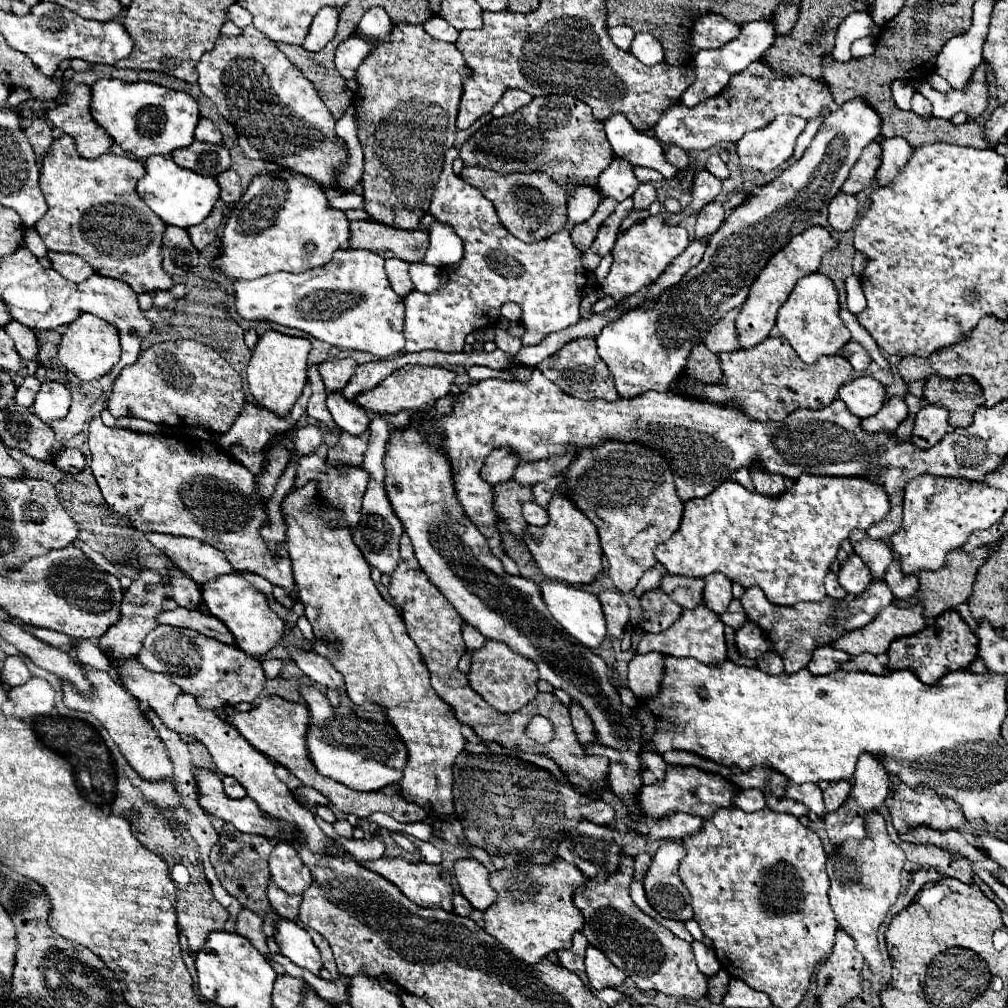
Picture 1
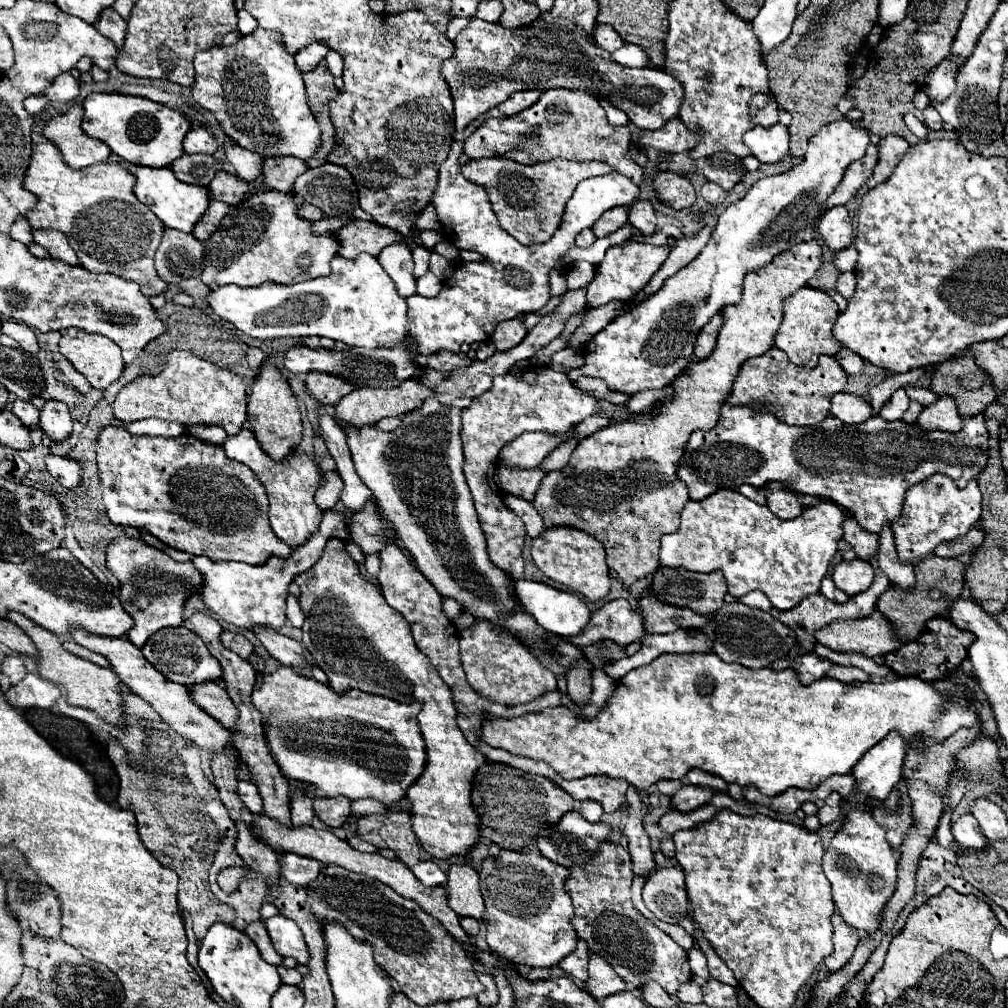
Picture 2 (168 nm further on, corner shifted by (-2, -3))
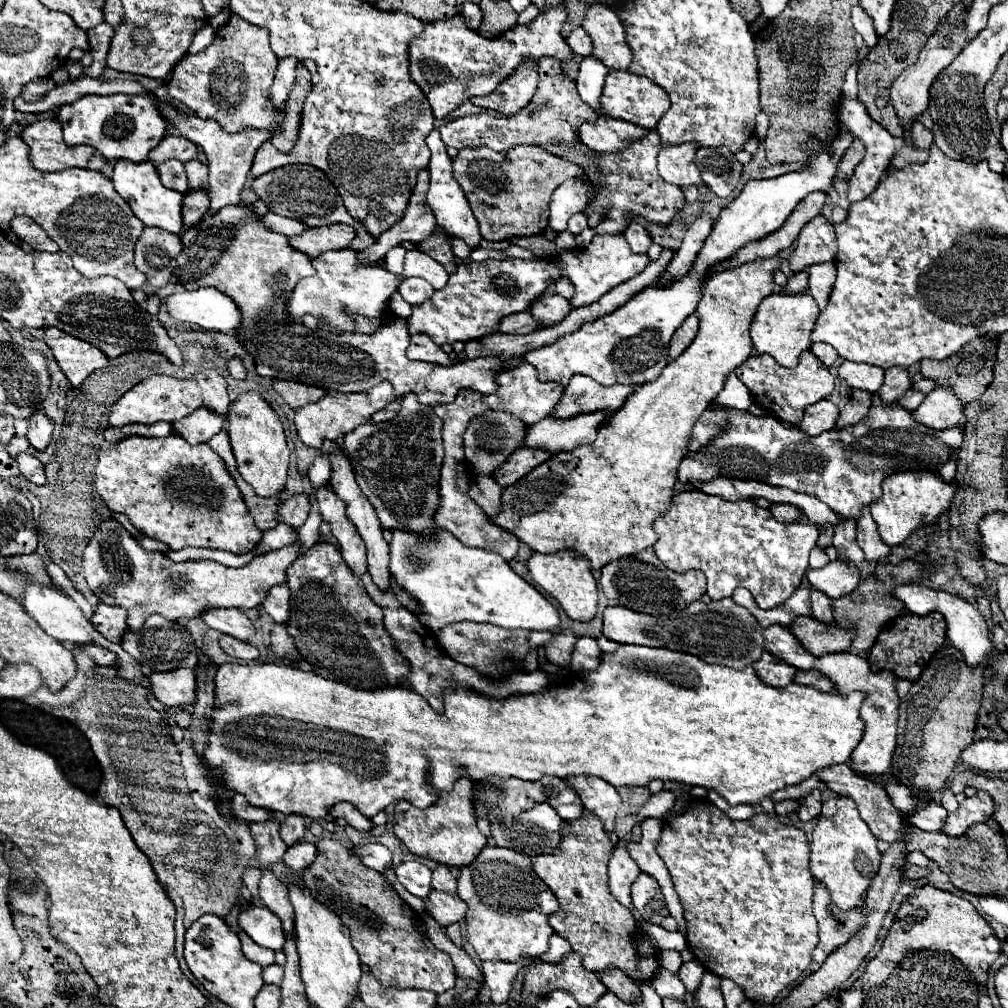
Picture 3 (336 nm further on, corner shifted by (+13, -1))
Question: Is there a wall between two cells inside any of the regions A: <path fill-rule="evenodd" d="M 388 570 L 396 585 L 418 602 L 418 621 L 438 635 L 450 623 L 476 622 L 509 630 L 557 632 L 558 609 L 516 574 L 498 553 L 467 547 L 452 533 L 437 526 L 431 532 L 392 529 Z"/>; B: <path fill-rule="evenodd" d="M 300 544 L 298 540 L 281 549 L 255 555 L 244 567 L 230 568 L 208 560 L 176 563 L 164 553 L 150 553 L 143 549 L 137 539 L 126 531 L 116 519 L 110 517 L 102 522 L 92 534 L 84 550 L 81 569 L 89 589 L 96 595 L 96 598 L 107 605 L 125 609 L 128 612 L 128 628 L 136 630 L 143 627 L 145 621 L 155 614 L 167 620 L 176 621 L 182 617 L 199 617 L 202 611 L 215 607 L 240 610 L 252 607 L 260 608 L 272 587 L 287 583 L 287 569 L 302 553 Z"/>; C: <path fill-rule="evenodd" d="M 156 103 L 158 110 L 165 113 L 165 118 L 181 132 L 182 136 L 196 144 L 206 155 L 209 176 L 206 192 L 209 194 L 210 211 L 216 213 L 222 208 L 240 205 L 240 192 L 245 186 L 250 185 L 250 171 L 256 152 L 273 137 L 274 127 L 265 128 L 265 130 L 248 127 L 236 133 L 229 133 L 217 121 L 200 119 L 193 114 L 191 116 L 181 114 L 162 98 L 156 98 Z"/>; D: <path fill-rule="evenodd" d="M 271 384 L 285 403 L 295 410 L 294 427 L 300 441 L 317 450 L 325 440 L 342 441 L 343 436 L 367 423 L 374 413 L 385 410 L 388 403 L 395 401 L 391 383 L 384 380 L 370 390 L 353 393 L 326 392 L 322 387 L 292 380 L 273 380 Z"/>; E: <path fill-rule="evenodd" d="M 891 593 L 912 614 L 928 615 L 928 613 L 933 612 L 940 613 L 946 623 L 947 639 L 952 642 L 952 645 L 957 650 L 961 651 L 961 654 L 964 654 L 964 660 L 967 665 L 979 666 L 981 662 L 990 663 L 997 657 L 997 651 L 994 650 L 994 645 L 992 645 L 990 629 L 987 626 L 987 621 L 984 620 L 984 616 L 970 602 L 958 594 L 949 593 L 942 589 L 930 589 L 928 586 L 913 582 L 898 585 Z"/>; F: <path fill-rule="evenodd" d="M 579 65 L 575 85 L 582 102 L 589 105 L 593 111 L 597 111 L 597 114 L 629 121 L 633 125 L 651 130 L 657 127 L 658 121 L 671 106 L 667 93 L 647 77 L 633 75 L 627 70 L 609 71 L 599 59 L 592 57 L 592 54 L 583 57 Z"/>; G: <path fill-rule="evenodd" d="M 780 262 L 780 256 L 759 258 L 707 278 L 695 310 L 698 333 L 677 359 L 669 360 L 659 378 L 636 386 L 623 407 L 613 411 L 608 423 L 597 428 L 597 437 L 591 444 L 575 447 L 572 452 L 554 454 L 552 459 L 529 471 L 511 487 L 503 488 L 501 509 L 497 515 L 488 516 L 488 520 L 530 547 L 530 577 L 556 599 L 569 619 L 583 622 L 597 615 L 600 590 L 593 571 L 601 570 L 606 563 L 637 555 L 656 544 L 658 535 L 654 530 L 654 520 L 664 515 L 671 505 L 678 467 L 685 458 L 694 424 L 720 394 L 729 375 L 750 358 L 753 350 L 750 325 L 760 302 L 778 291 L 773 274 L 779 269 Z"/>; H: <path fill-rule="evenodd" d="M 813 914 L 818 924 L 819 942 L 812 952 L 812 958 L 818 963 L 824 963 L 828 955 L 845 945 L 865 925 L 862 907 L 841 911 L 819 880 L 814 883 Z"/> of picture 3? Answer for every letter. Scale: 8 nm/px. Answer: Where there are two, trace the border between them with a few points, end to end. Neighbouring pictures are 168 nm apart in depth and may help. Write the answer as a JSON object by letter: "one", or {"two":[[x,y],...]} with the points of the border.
{"A":"one","B":"one","C":"one","D":{"two":[[327,392],[314,402],[300,406],[295,410]]},"E":"one","F":{"two":[[609,71],[604,79],[598,100],[599,109],[602,113]]},"G":{"two":[[532,552],[549,554],[569,549],[575,554],[583,556],[593,570]]},"H":"one"}

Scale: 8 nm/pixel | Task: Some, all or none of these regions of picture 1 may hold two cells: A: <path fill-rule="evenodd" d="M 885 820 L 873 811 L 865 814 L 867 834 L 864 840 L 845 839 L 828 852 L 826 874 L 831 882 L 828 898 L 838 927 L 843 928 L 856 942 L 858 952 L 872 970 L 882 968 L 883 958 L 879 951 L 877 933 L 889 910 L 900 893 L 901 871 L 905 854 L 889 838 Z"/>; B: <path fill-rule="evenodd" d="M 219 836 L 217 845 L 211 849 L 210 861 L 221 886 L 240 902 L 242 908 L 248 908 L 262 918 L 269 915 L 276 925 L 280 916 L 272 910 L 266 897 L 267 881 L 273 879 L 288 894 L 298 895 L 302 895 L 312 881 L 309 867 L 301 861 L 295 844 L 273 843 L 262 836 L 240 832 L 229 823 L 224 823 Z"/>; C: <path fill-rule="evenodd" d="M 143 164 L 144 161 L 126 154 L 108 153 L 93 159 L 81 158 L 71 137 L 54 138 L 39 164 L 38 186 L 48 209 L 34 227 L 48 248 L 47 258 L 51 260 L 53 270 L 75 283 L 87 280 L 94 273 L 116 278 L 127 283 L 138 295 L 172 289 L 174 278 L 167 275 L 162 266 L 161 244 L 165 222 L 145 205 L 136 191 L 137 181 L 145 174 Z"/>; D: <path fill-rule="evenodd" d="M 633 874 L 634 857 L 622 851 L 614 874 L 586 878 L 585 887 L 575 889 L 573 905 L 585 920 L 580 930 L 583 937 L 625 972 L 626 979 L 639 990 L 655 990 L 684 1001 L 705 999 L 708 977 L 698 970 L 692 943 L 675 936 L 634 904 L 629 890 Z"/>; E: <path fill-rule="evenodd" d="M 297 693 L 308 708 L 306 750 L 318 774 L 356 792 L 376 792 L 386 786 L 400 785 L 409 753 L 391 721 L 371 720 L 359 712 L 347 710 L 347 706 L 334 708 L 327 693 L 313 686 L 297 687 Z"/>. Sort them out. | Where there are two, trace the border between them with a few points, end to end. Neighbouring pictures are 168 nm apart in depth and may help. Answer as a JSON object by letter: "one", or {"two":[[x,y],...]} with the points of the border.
{"A":"one","B":{"two":[[274,843],[267,858],[270,878]]},"C":{"two":[[48,250],[76,253],[89,264],[94,272]]},"D":"one","E":"one"}

